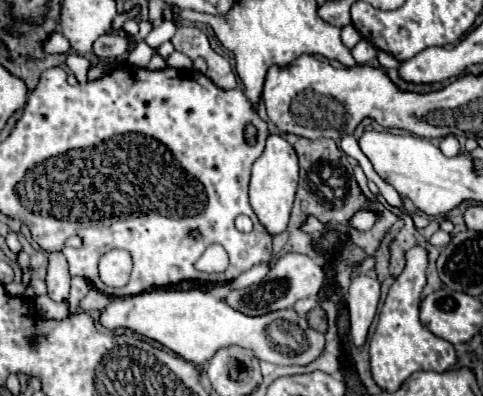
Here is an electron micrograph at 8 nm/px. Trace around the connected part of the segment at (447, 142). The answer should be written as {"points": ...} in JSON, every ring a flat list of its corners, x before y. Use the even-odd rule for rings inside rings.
{"points":[[448,134,448,136,444,136,442,142,440,142,440,150,442,150,446,156,456,156,456,154,460,154,460,144,458,144,458,140,456,140,452,134]]}

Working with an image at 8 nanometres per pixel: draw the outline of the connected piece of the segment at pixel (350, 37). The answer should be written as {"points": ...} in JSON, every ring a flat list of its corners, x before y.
{"points":[[352,24,341,29,341,39,346,47,350,50,356,46,356,42,360,40,360,34,356,32,356,28]]}

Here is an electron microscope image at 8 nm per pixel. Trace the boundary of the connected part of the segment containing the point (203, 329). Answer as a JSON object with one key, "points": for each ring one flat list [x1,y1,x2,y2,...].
{"points":[[221,285,210,286,207,290,154,288,136,296,114,298,106,310,102,310,100,324,112,332,130,328,132,332,160,342,192,364,204,364,220,348,232,344,240,344,256,352,260,360,276,366,308,366,324,352,324,334,312,330,306,316,300,316,296,310,286,308,262,316,248,316,232,308,224,299,226,294,227,289]]}

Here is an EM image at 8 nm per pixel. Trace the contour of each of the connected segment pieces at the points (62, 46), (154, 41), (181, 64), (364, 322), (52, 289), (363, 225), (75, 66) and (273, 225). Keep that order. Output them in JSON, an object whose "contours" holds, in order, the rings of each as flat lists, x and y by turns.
{"contours":[[[54,32,54,34,48,38,48,42,44,44,44,50,46,50,48,54,68,52,68,48,70,48,70,42,68,42,62,34,58,34,58,32]],[[172,20,170,22,162,22,160,26,152,28,152,32,146,36,146,44,148,46,160,46,162,42,170,40,174,36,174,32,176,32,176,26,174,26]],[[172,52,172,54,168,56,166,64,172,66,172,68,186,68,186,70,190,70,190,68,192,68,192,58,188,58,188,56,182,54,182,52]],[[356,276,348,292,350,312,350,336,356,346,362,346,368,336,368,328,376,316,380,300,380,282,370,276]],[[50,252,48,254,48,272,46,272,46,288,48,296,54,302,66,300,70,290,70,274,68,274,68,262,62,252]],[[362,210,362,212,356,212,356,216,352,216,352,226,354,226,356,230,366,232,366,230,370,230,370,228,374,226,376,220,378,220,378,216,376,216,374,212]],[[70,52,68,58,66,58,66,64,74,72,78,82,84,84,86,82,86,72,88,72,88,58,84,58,84,56,76,54,76,52]],[[270,136,264,148,264,154,252,166,252,180,250,180,252,210,256,212,260,224,270,236,286,232,296,184,298,184,298,158,294,148,284,138]]]}

